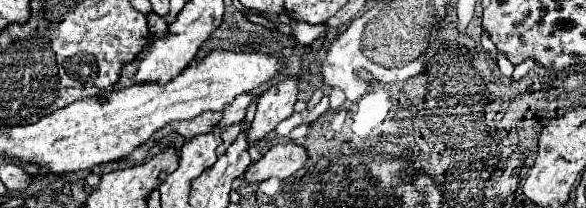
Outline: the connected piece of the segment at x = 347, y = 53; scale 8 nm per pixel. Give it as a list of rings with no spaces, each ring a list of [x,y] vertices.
[[[365,16],[355,18],[349,28],[345,32],[341,32],[333,44],[329,46],[325,60],[321,64],[323,68],[323,78],[321,82],[329,88],[341,88],[347,94],[349,102],[357,102],[371,84],[381,82],[381,70],[377,70],[377,66],[373,66],[373,62],[369,62],[369,58],[365,58],[365,50],[361,50],[361,22],[365,22]]]

